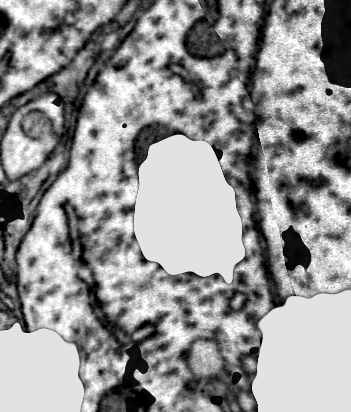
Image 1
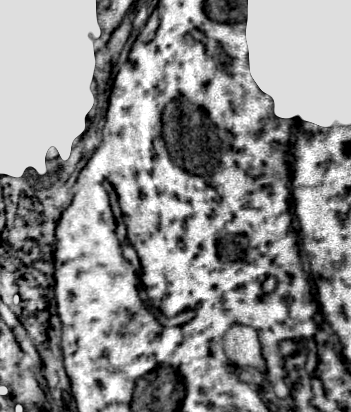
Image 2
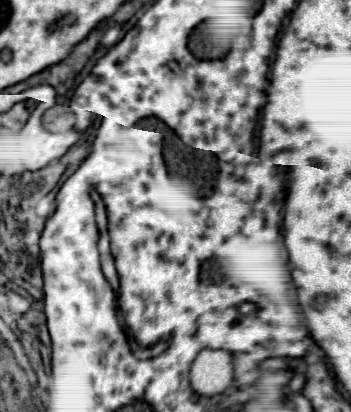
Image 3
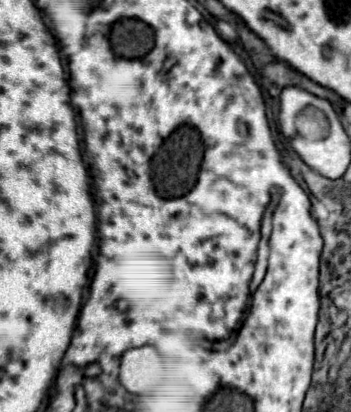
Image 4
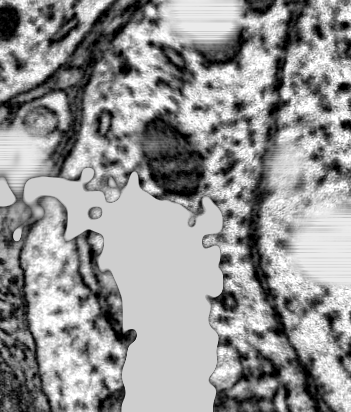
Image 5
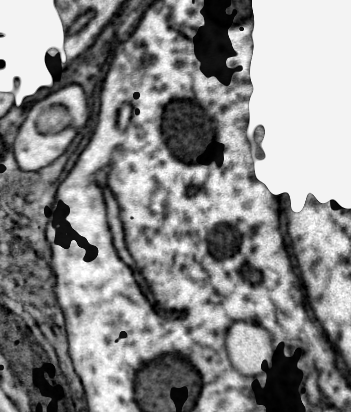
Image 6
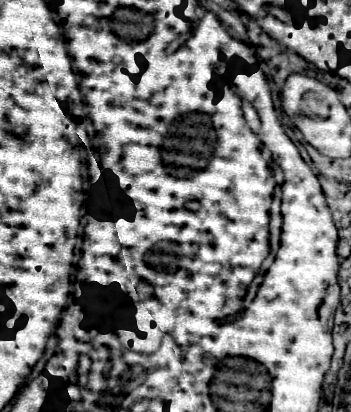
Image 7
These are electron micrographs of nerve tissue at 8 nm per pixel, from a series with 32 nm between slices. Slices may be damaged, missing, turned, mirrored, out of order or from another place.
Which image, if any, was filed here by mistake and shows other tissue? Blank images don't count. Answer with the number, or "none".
none

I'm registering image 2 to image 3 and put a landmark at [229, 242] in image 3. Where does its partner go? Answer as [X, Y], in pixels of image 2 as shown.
[240, 217]

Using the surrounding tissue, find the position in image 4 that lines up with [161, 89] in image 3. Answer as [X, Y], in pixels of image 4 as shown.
[177, 92]

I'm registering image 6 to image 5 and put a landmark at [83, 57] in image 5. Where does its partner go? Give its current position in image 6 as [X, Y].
[102, 49]

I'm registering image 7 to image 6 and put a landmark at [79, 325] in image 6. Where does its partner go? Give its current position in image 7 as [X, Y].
[319, 324]

